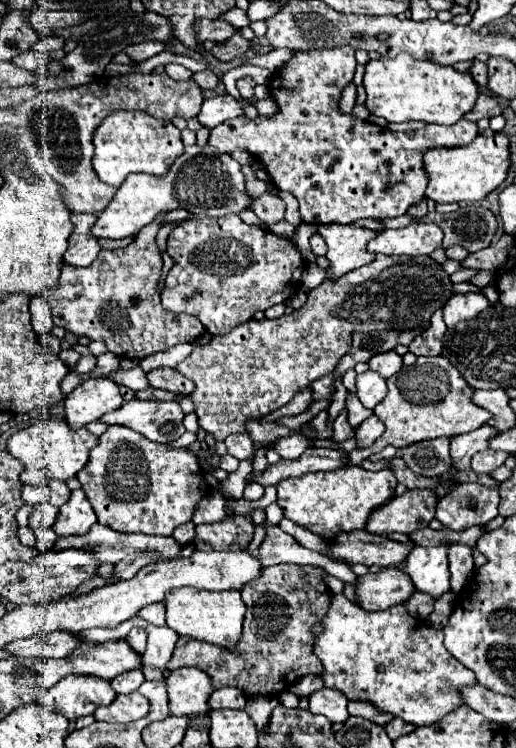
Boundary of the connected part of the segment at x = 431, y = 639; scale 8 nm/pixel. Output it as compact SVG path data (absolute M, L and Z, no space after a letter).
M336 594L328 614L322 620L322 632L314 636L314 654L324 664L324 686L338 688L348 696L348 700L368 700L380 710L390 712L416 726L434 724L454 708L464 706L460 690L464 686L476 684L474 672L464 668L444 648L444 632L430 628L430 624L424 620L412 618L404 604L380 612L366 612L352 604L344 594Z

